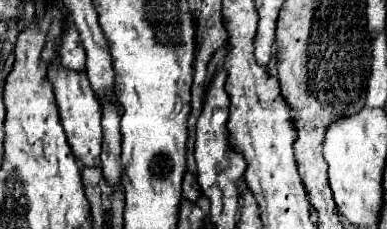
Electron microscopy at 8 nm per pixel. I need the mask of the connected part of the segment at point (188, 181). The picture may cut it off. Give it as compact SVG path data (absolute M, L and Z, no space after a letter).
M185 172L185 176L183 176L183 194L185 194L185 198L193 198L193 202L199 196L199 186L191 172Z

